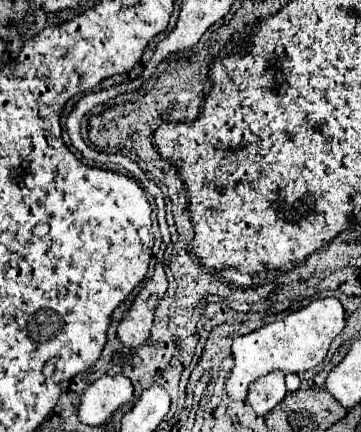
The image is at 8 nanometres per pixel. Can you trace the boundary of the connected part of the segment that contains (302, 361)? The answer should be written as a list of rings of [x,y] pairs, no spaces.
[[[325,297],[309,303],[307,307],[275,323],[269,323],[253,333],[237,337],[233,341],[235,365],[229,373],[229,379],[225,381],[227,395],[233,401],[243,401],[247,395],[247,387],[261,375],[267,375],[269,371],[275,371],[275,369],[281,369],[287,373],[303,373],[317,367],[327,355],[331,341],[343,331],[343,327],[345,327],[345,309],[335,297]]]

